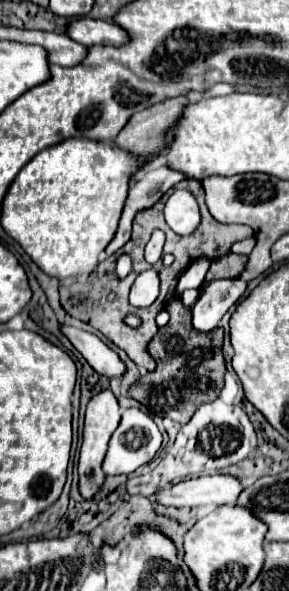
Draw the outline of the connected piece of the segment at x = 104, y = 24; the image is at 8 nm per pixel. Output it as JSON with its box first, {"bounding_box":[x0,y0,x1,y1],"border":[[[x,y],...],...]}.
{"bounding_box":[68,18,130,46],"border":[[[80,18],[72,22],[68,26],[68,36],[84,46],[94,46],[94,44],[122,46],[128,44],[130,40],[130,34],[112,20],[92,20],[92,18]]]}

